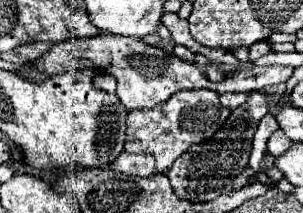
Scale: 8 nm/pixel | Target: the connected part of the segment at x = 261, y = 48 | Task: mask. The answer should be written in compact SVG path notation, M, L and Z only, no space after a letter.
M267 41L253 43L253 45L249 47L249 57L251 57L251 61L255 61L255 59L259 59L259 57L267 55L267 53L271 53L271 47L269 47L269 43L267 43Z

